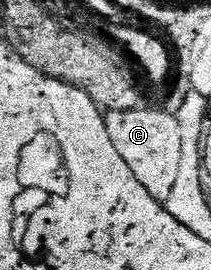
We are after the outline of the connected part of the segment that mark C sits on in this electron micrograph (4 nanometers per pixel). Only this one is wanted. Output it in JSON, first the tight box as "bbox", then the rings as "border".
{"bbox":[105,110,180,204],"border":[[[115,110],[105,111],[108,136],[112,136],[112,144],[116,152],[124,159],[124,164],[132,168],[132,176],[148,188],[148,196],[165,204],[168,196],[172,196],[172,188],[180,173],[180,124],[177,113],[166,110]]]}

